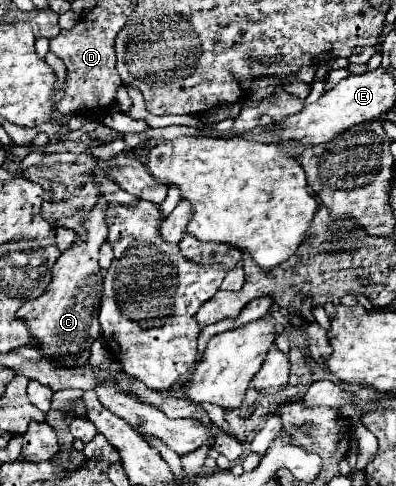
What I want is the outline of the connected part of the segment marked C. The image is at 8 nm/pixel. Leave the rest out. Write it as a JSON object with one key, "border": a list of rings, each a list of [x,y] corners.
{"border":[[[100,195],[98,203],[86,213],[82,227],[86,229],[86,237],[78,237],[66,249],[52,269],[52,281],[42,297],[30,301],[30,305],[22,305],[18,317],[26,319],[34,337],[34,343],[42,347],[44,357],[50,357],[54,363],[62,367],[78,367],[86,365],[90,357],[90,343],[100,337],[98,325],[98,305],[102,299],[102,273],[98,265],[100,245],[108,237],[106,225],[106,199]]]}

